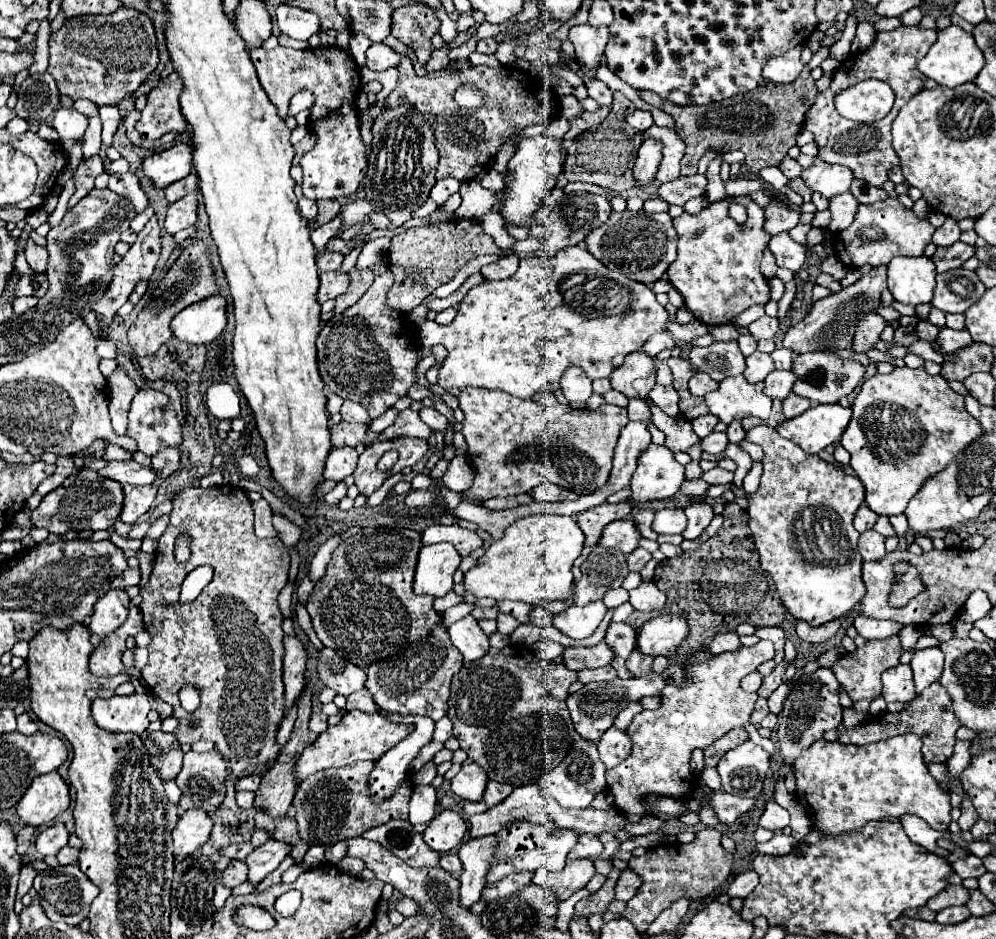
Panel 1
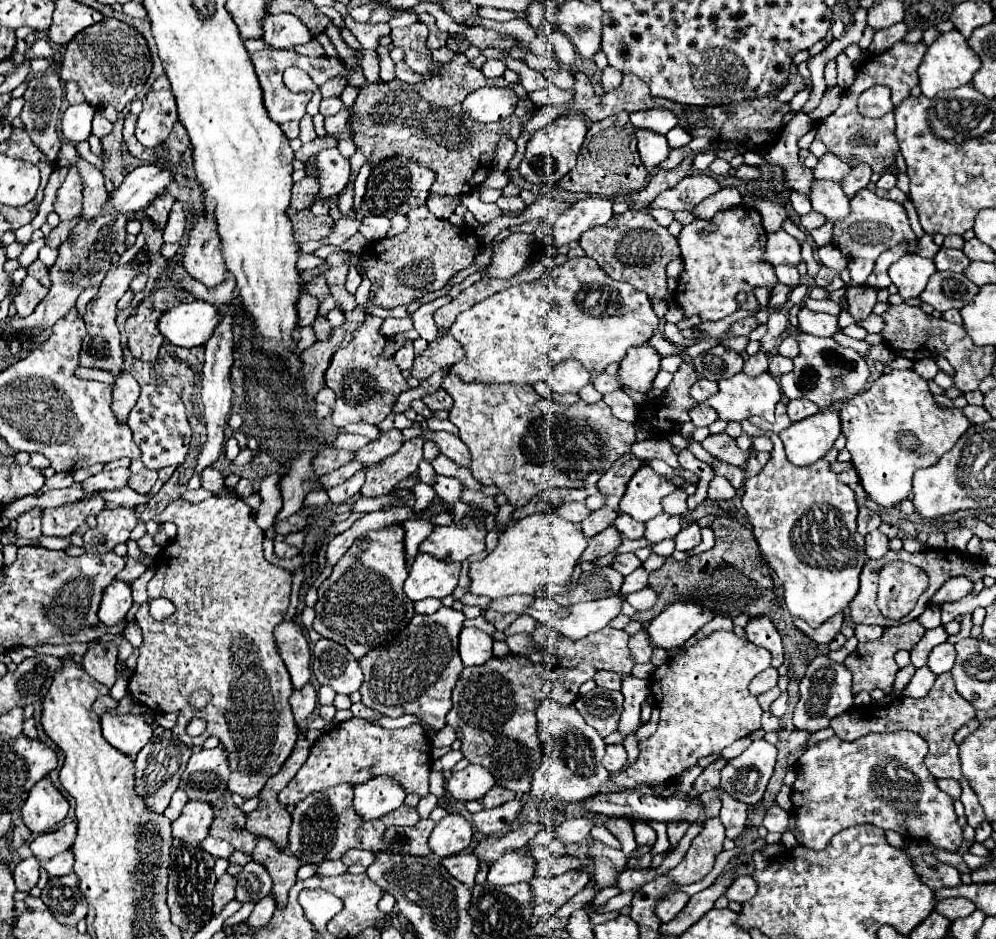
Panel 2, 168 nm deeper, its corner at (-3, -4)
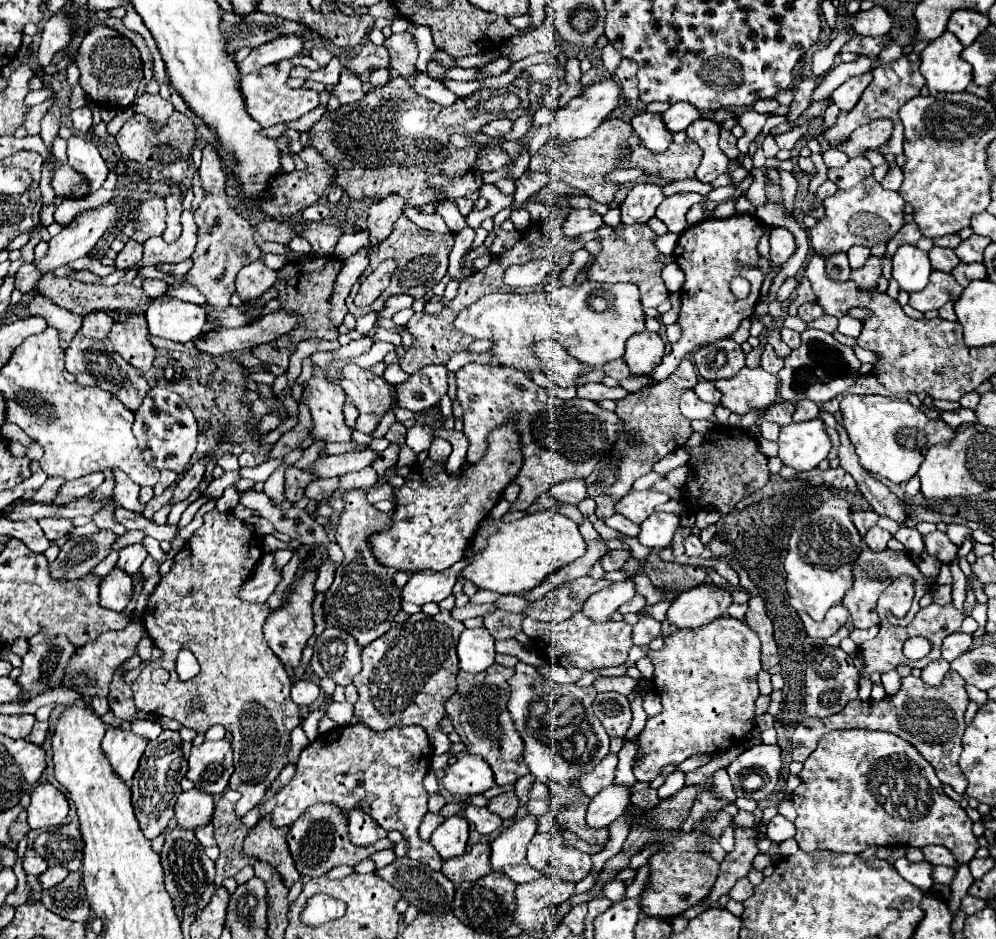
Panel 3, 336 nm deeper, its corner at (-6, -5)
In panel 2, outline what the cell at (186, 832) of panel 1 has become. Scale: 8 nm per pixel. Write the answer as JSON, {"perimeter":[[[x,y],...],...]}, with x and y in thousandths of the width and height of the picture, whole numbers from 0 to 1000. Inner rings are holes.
{"perimeter":[[[190,853],[184,866],[174,874],[174,891],[182,898],[204,898],[214,876],[214,862],[210,855]]]}

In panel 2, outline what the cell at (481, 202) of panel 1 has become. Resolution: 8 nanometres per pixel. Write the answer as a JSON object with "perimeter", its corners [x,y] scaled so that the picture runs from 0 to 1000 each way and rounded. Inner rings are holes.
{"perimeter":[[[501,210],[499,214],[501,223],[505,223],[507,227],[515,227],[515,225],[525,225],[529,218],[525,216],[523,210]]]}

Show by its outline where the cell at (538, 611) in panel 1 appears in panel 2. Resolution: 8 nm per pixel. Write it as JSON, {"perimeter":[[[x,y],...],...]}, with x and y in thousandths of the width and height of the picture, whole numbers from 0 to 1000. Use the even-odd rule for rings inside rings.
{"perimeter":[[[521,655],[517,663],[511,666],[511,670],[507,672],[509,676],[515,676],[515,674],[533,674],[537,668],[539,668],[539,659],[535,659],[533,655]]]}

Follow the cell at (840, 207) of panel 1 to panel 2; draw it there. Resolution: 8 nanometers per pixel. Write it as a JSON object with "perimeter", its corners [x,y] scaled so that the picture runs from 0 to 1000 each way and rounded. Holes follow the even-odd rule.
{"perimeter":[[[816,193],[814,218],[818,225],[828,229],[834,237],[852,231],[852,210],[846,206],[844,197],[832,193]]]}

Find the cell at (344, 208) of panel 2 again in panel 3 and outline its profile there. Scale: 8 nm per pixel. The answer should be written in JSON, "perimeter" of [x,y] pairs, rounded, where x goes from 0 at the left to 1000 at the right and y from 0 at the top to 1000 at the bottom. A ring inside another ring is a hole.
{"perimeter":[[[346,71],[342,75],[340,88],[333,100],[340,106],[342,112],[358,109],[366,101],[362,85]]]}

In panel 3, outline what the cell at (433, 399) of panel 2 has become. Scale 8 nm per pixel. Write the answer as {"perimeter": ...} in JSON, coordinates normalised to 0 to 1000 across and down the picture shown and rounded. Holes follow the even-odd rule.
{"perimeter":[[[428,390],[410,400],[408,407],[398,411],[396,424],[400,426],[400,432],[414,439],[424,439],[432,432],[438,432],[450,417],[448,400],[450,394],[446,390]]]}

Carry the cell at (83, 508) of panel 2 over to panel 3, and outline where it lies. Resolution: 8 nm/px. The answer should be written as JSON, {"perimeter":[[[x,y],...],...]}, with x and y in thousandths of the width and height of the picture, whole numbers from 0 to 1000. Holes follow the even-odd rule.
{"perimeter":[[[44,552],[40,554],[40,560],[44,564],[44,571],[48,577],[54,577],[62,571],[66,571],[72,564],[72,556],[70,554],[58,554],[58,552]]]}

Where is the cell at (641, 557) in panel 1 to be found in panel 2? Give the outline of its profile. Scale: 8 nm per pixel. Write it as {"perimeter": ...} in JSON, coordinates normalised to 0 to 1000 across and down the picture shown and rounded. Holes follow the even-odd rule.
{"perimeter":[[[623,589],[623,591],[619,591],[617,595],[615,595],[615,600],[613,600],[613,604],[617,604],[623,612],[632,612],[632,610],[636,610],[638,606],[642,606],[646,600],[640,595],[640,591],[638,589]]]}

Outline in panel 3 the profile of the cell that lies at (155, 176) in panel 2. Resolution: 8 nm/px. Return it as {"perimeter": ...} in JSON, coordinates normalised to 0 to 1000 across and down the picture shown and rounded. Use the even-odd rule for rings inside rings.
{"perimeter":[[[106,217],[96,224],[84,226],[58,251],[50,253],[46,273],[36,281],[40,292],[44,294],[48,288],[56,288],[58,283],[66,283],[72,277],[88,273],[88,268],[96,262],[102,249],[114,243],[116,232],[118,232],[118,222],[114,217]]]}

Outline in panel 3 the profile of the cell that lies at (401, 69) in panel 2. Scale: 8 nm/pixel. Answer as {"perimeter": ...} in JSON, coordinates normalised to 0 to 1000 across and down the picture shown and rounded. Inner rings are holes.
{"perimeter":[[[369,43],[363,49],[361,58],[349,66],[349,72],[357,81],[361,81],[363,77],[373,75],[373,72],[392,72],[392,68],[390,68],[390,53],[386,49],[378,49],[378,47],[373,47]]]}

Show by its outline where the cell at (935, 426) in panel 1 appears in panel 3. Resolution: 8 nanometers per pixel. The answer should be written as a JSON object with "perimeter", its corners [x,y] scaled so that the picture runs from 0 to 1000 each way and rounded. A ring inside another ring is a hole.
{"perimeter":[[[849,420],[843,428],[845,452],[859,477],[863,494],[882,507],[888,507],[900,515],[912,513],[924,498],[934,475],[954,469],[960,458],[950,456],[946,447],[932,445],[924,435],[912,426],[894,422],[861,422]]]}

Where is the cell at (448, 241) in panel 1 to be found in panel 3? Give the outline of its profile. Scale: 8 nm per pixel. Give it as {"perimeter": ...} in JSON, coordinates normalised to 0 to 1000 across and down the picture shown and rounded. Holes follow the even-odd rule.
{"perimeter":[[[402,230],[402,232],[396,236],[394,249],[392,249],[382,262],[378,262],[378,264],[371,268],[371,283],[367,285],[365,294],[359,298],[359,302],[353,307],[351,315],[347,317],[347,324],[349,324],[349,332],[351,332],[351,334],[355,334],[355,337],[359,339],[359,337],[365,337],[365,334],[369,334],[369,332],[380,332],[380,330],[386,326],[386,319],[392,317],[392,315],[396,315],[396,313],[412,313],[414,317],[424,317],[430,309],[434,309],[434,305],[436,305],[438,300],[442,300],[442,298],[446,296],[446,292],[448,292],[448,288],[450,288],[450,271],[452,271],[454,260],[456,260],[454,247],[450,247],[450,249],[438,249],[438,247],[434,247],[432,251],[424,251],[420,245],[422,245],[422,243],[420,243],[416,236],[412,236],[408,230]],[[388,275],[396,275],[396,277],[400,279],[400,285],[398,285],[398,290],[396,290],[396,294],[394,294],[394,298],[392,298],[392,305],[380,315],[380,319],[376,319],[376,324],[371,324],[371,326],[367,326],[367,328],[357,328],[355,322],[353,322],[353,317],[355,317],[357,309],[359,309],[359,305],[361,305],[363,298],[365,298],[373,288],[378,288],[380,281],[386,279]]]}

